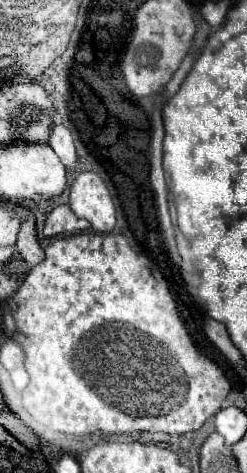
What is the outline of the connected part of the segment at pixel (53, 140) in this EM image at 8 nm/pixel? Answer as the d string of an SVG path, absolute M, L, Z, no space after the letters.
M54 123L50 137L48 137L48 145L54 149L54 153L60 157L60 161L70 167L76 161L76 149L74 149L74 141L70 131L62 125L62 123Z

